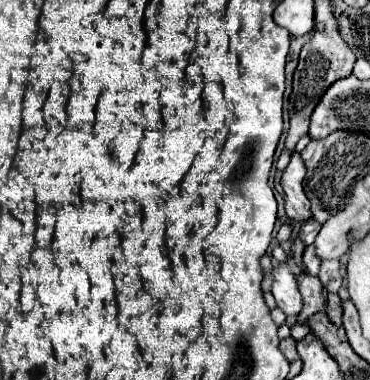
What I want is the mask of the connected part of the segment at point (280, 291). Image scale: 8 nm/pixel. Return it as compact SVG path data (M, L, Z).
M281 263L273 269L273 297L285 315L297 315L303 307L297 275L289 269L287 263Z

